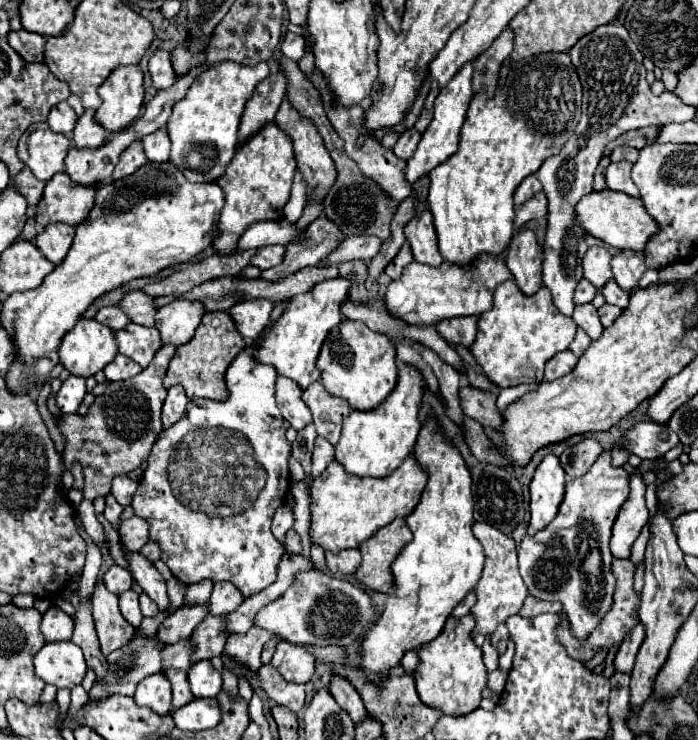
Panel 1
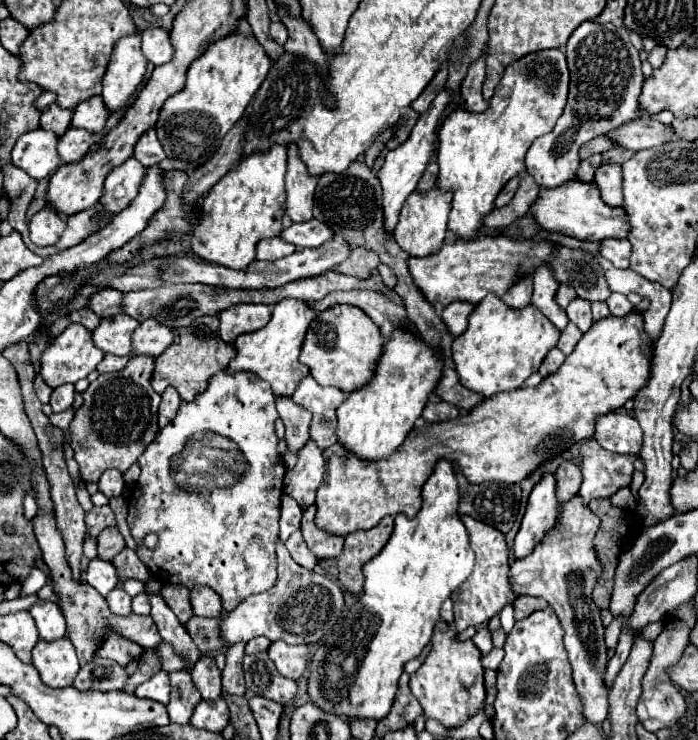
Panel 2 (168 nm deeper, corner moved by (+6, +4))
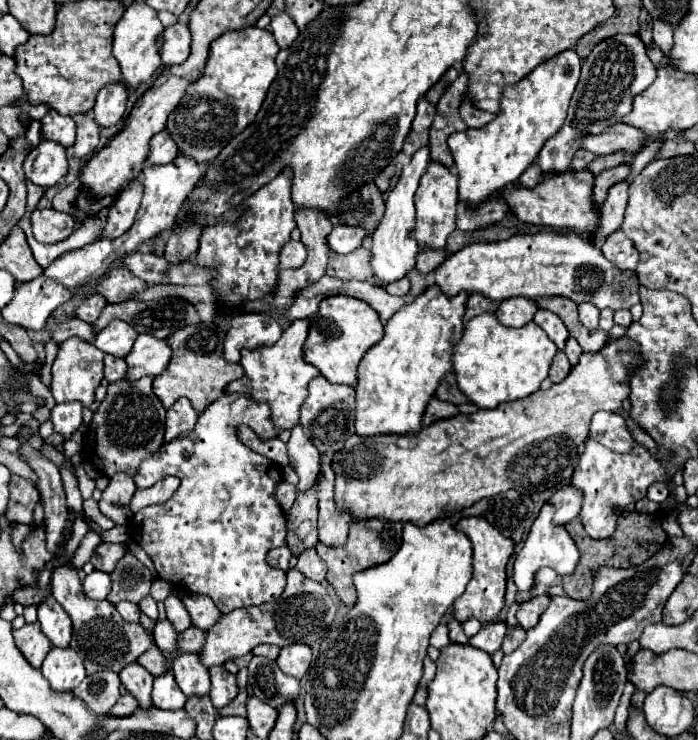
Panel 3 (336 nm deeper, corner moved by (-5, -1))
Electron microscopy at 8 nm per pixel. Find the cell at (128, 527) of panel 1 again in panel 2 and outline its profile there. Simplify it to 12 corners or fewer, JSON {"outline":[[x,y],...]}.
{"outline":[[117,527],[97,537],[97,557],[111,561],[125,541]]}

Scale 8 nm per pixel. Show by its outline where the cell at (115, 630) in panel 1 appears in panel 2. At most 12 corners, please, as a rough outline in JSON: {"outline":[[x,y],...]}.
{"outline":[[111,635],[97,657],[107,657],[127,667],[139,661],[143,649]]}

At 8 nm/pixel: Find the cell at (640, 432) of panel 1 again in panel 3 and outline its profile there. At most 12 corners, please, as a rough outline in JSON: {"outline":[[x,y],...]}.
{"outline":[[596,412],[590,436],[618,454],[636,444],[624,418]]}

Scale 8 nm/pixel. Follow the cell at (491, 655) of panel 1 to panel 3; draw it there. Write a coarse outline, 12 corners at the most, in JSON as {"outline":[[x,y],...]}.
{"outline":[[486,624],[470,646],[494,654],[502,646],[506,624]]}

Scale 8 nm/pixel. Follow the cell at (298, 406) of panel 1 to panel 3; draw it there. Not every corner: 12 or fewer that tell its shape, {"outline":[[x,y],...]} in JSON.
{"outline":[[300,424],[288,440],[290,466],[300,476],[298,492],[320,472],[320,452]]}

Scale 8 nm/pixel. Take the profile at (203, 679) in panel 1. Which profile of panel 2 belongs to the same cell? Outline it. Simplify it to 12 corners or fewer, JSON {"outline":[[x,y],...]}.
{"outline":[[201,655],[191,671],[205,701],[221,693],[215,659]]}

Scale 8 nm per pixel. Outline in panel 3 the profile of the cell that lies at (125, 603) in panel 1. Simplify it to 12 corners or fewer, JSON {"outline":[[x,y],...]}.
{"outline":[[116,604],[120,616],[128,622],[138,622],[138,604]]}

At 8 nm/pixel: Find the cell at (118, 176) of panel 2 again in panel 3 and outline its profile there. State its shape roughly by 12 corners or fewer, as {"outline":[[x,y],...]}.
{"outline":[[136,180],[108,210],[102,236],[120,236],[134,224],[144,186]]}

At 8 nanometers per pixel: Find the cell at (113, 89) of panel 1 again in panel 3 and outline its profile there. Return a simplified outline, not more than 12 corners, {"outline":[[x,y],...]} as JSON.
{"outline":[[144,2],[114,30],[122,82],[136,90],[162,66],[164,26]]}

